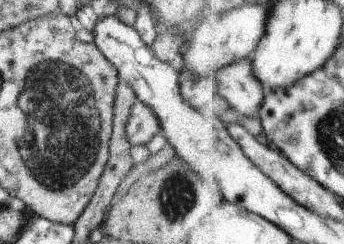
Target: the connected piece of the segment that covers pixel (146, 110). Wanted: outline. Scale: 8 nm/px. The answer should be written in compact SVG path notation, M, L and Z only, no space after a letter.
M141 101L131 107L124 131L130 146L145 145L155 134L161 133L155 113Z

